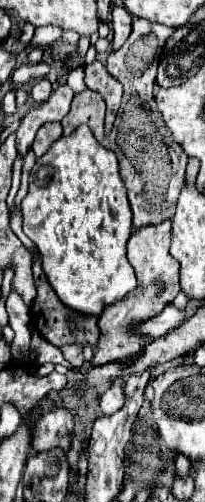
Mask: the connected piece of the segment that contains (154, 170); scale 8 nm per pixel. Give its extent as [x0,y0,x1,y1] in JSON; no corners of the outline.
[61,18,187,230]

